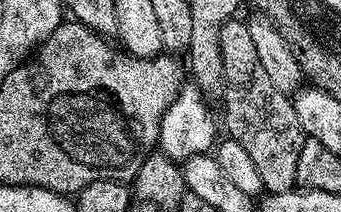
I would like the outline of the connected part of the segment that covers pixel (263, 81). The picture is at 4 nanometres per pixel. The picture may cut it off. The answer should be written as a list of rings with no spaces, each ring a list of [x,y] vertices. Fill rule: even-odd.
[[[233,17],[230,18],[229,22],[224,23],[221,26],[221,56],[225,62],[225,89],[223,92],[223,100],[225,99],[225,123],[229,126],[229,131],[227,131],[228,138],[235,140],[239,145],[243,145],[243,149],[247,149],[247,157],[251,157],[251,161],[255,163],[255,169],[259,169],[261,174],[262,184],[272,194],[278,195],[284,191],[294,190],[295,184],[297,183],[297,166],[299,165],[299,149],[301,148],[301,141],[303,138],[303,132],[301,126],[299,125],[299,119],[295,117],[295,111],[293,109],[293,104],[291,102],[290,96],[286,92],[275,89],[275,85],[271,85],[271,81],[267,77],[267,73],[263,73],[263,65],[259,65],[259,57],[255,54],[255,45],[251,42],[251,35],[249,33],[249,28],[244,22],[240,23],[240,18]]]

